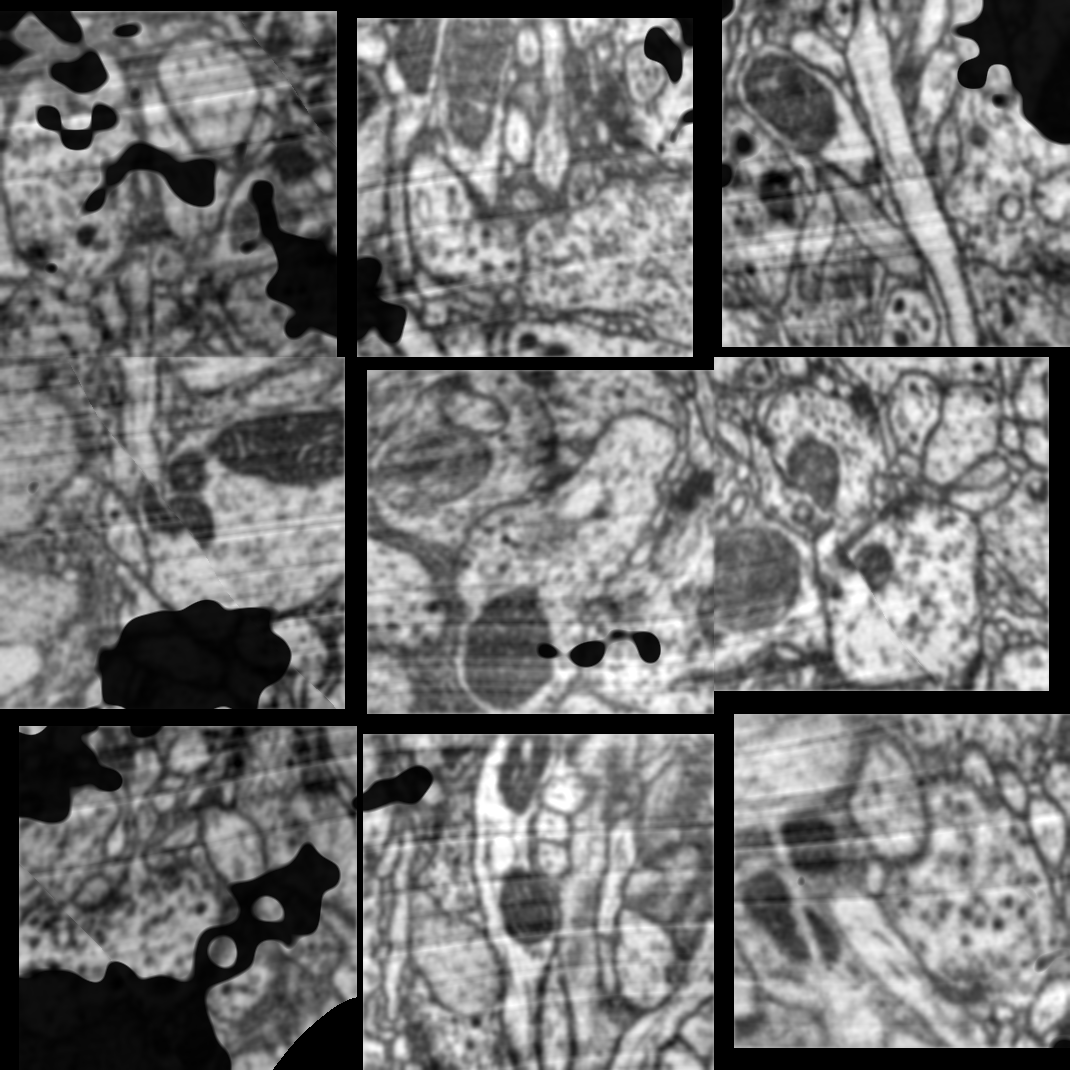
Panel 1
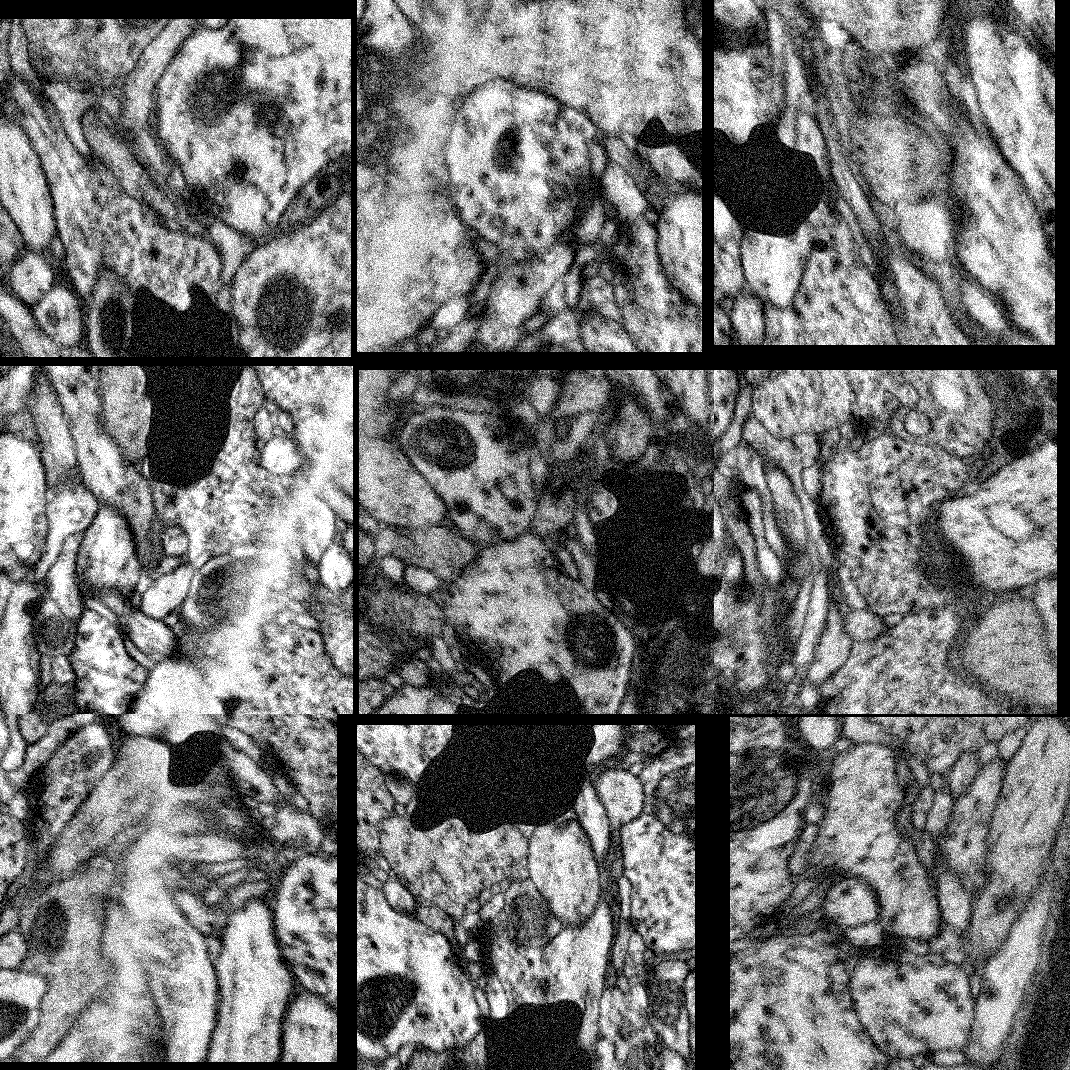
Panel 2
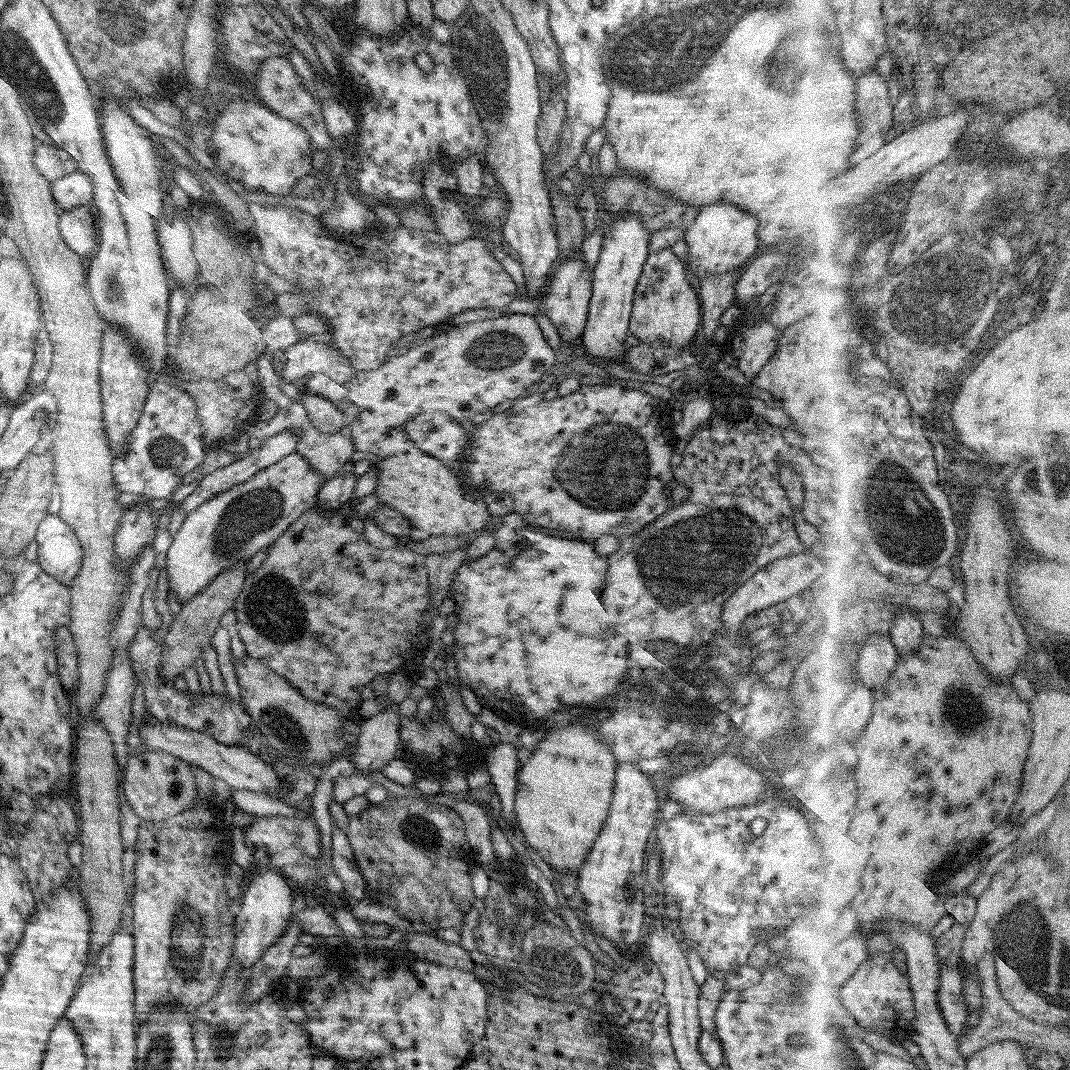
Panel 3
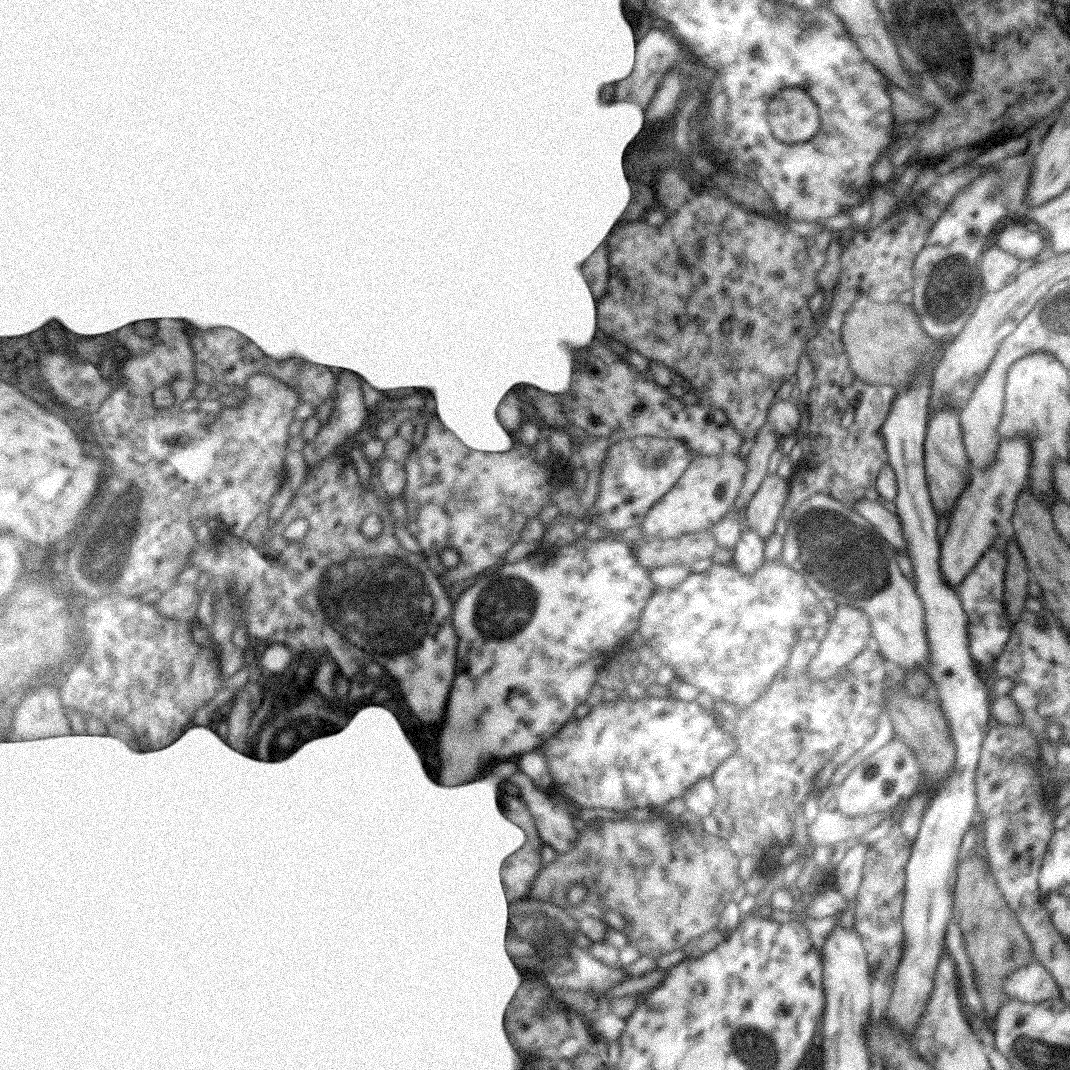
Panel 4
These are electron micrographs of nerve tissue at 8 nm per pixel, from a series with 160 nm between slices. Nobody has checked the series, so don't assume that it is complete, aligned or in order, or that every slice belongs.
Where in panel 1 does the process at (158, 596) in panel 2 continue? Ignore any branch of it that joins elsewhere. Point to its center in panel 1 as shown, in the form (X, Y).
(807, 45)

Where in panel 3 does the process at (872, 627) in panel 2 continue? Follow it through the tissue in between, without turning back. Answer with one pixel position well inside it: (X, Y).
(864, 583)

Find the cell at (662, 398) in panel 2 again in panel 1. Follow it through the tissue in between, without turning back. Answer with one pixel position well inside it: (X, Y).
(463, 346)

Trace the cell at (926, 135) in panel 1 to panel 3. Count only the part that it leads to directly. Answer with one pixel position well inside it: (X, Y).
(59, 552)

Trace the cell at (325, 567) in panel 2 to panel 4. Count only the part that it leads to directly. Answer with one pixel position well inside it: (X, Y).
(748, 549)

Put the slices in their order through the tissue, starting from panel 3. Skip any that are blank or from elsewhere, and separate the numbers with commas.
3, 1, 4, 2

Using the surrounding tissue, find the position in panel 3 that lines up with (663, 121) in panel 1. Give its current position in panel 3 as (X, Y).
(282, 147)

